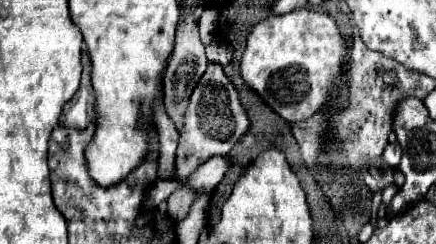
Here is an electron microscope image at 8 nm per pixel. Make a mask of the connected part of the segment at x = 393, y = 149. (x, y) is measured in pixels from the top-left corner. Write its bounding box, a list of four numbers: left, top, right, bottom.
[384,143,402,169]

